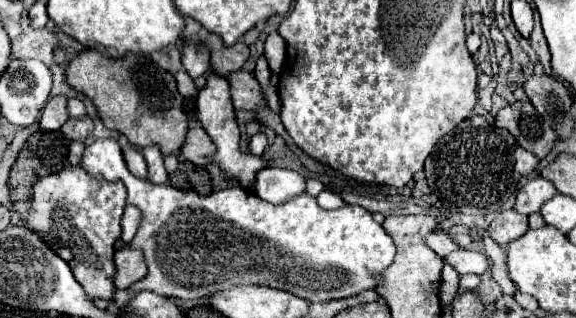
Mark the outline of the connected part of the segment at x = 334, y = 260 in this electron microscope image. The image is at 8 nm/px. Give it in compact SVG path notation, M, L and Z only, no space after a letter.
M97 138L93 140L89 146L85 146L85 152L83 152L83 158L81 158L81 166L91 172L93 176L95 174L101 174L105 180L121 180L127 188L127 204L135 204L141 212L143 212L143 220L141 220L141 226L137 230L137 236L133 238L133 242L129 244L131 248L141 248L145 252L145 262L149 266L149 272L147 276L133 284L129 290L135 294L135 292L141 292L141 290L151 290L155 294L161 294L161 296L171 296L171 298L185 298L185 300L191 300L191 298L201 298L201 296L211 296L213 292L217 290L225 290L225 288L231 288L231 286L237 286L237 284L263 284L263 286L271 286L271 288L279 288L279 290L287 290L299 298L305 298L305 300L311 300L311 302L327 302L327 300L335 300L335 298L347 298L347 296L355 296L367 288L375 288L377 286L377 278L379 278L379 272L385 270L391 262L393 262L393 256L395 256L395 246L393 246L393 240L387 236L387 232L383 230L381 224L377 224L371 216L371 212L367 212L365 208L361 206L345 206L345 208L337 208L337 210L325 210L325 208L319 208L315 198L309 196L309 194L301 194L299 198L293 198L285 204L279 204L279 206L273 206L265 200L261 200L259 196L255 194L249 194L251 190L245 190L245 188L225 188L225 190L219 190L219 192L213 192L209 196L197 196L195 192L181 192L169 184L163 184L163 186L153 186L149 180L141 180L141 178L135 178L129 170L127 170L127 164L123 160L123 152L117 144L117 140L113 138Z

